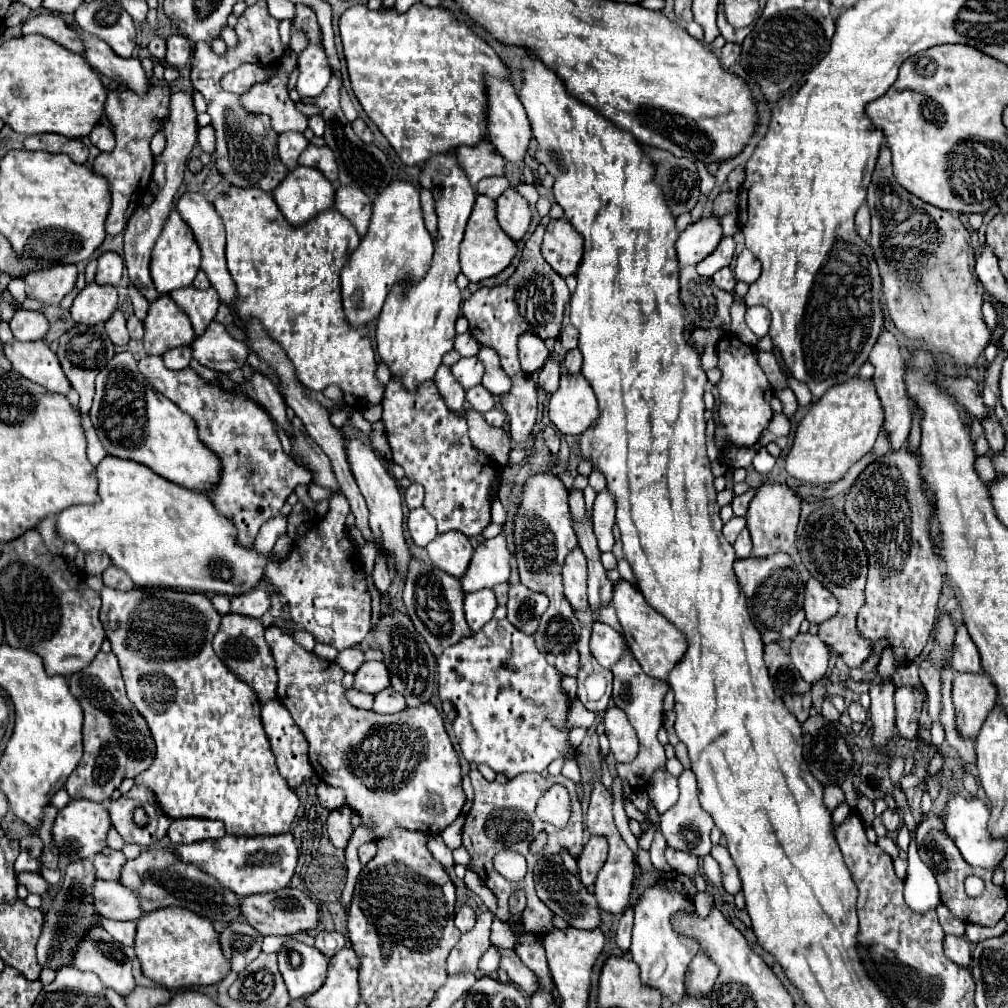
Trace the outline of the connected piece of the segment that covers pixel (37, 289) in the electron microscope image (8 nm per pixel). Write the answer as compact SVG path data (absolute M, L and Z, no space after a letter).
M58 265L42 271L30 271L26 275L26 293L32 299L40 299L46 305L58 305L76 285L76 265Z

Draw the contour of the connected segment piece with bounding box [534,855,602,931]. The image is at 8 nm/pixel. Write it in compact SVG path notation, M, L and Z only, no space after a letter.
M550 855L550 857L540 859L534 867L534 883L536 883L536 893L538 893L540 901L544 901L554 915L568 921L570 927L588 929L588 931L600 927L602 915L600 915L596 897L592 893L588 893L588 889L564 867L562 857Z

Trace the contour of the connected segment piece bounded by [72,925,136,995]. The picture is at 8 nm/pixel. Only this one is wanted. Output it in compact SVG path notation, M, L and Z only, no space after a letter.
M96 925L88 937L78 945L72 967L80 971L92 971L100 981L120 995L134 991L136 981L132 977L134 947L124 947L108 931Z

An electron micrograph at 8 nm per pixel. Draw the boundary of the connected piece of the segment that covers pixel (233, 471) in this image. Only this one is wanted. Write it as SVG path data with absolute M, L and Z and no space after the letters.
M142 357L138 361L138 369L154 389L166 395L196 421L200 439L206 441L206 445L222 459L220 483L208 497L216 509L236 525L238 541L242 545L252 545L262 523L280 513L284 501L296 485L310 483L310 471L296 465L282 451L268 413L244 395L204 381L192 367L170 371L162 357Z

